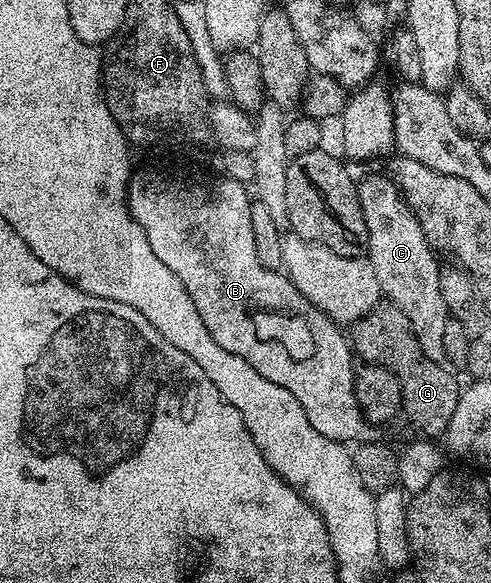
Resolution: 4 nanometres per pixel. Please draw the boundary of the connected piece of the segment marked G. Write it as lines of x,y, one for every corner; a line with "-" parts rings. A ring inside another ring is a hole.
390,301
380,302
364,319
354,324
353,351
364,364
375,364
391,370
400,381
403,394
402,414
427,437
442,436
446,432
449,421
453,421
453,409
457,409
461,383
458,383
452,372
443,363
429,361
417,345
417,337
413,333
413,325
409,325
409,317
401,313

